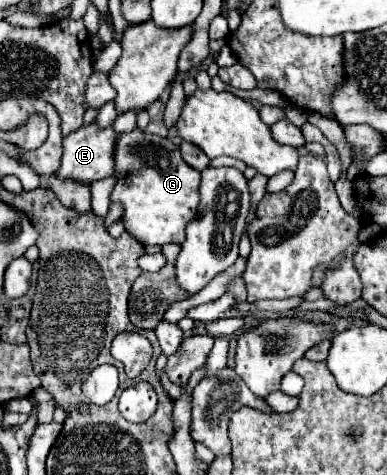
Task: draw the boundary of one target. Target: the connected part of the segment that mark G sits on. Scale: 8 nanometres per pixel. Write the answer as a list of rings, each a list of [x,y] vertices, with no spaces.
[[[134,128],[132,132],[122,132],[116,148],[114,148],[114,174],[116,174],[116,186],[112,190],[112,202],[120,202],[124,206],[122,222],[126,226],[126,232],[132,234],[140,244],[168,244],[168,242],[184,242],[184,228],[188,220],[196,216],[198,210],[198,186],[200,186],[200,172],[188,166],[182,156],[180,148],[172,144],[168,138],[162,138],[158,134],[144,132],[140,128]]]

